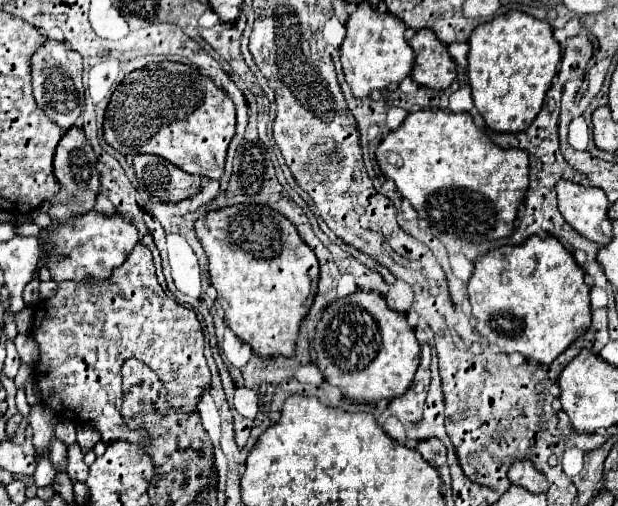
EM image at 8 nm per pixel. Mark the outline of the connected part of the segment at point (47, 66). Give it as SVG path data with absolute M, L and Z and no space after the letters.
M47 40L41 50L33 56L33 96L35 102L43 108L43 112L63 130L75 126L81 106L83 106L83 84L81 84L81 56L75 50L69 50L65 44L59 44L55 40Z

